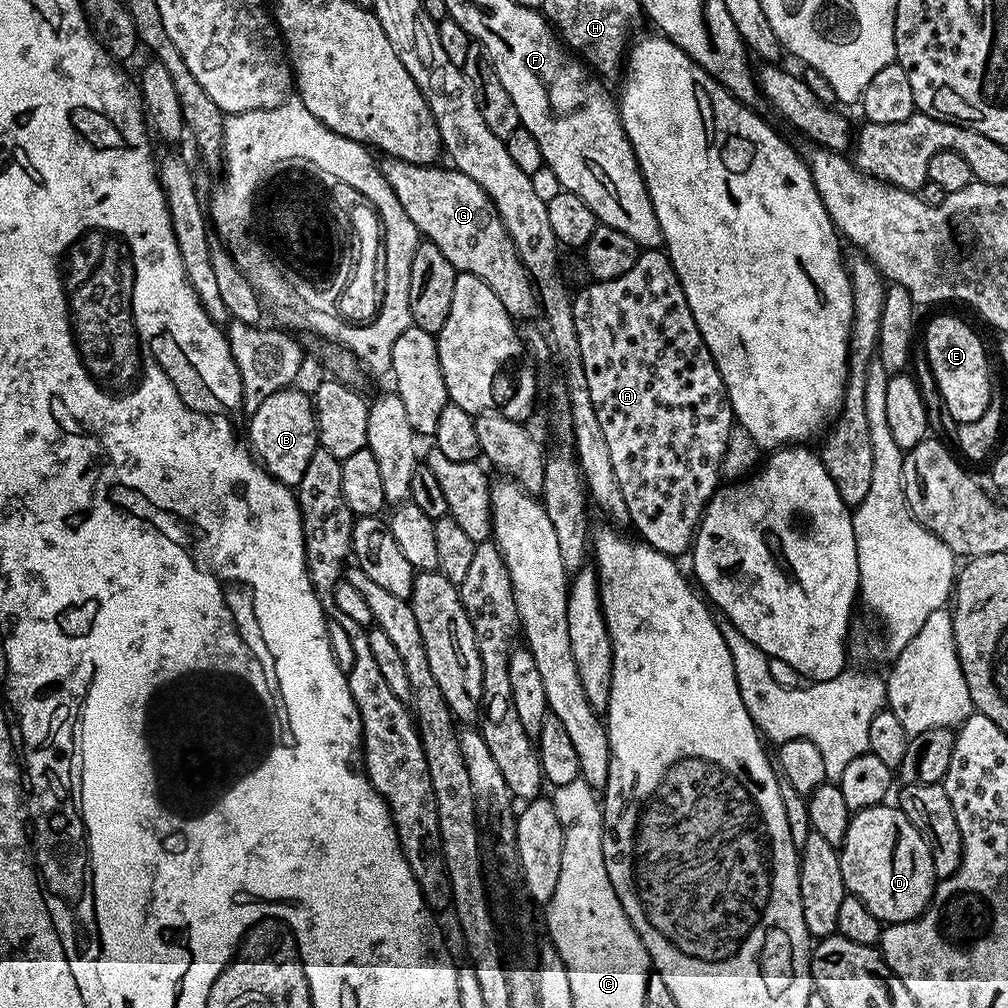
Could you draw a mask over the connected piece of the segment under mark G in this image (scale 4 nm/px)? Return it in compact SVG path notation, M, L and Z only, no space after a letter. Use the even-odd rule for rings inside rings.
M391 158L381 159L379 165L410 222L414 222L427 243L438 246L438 250L450 258L457 272L469 272L482 278L486 286L498 294L502 306L506 306L513 318L537 315L538 297L532 277L520 260L506 226L500 221L494 202L474 178L447 167L411 164Z

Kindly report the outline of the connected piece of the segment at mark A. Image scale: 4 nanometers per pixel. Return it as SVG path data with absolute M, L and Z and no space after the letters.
M633 270L613 280L589 283L589 288L578 291L572 298L574 314L574 330L578 330L578 347L582 349L582 366L586 370L586 386L590 390L590 402L594 402L594 414L598 414L598 423L602 425L602 435L606 438L606 446L610 449L610 462L614 465L614 476L618 478L618 488L622 490L622 498L626 498L626 508L631 527L640 531L639 539L649 544L654 550L673 558L691 549L696 529L704 517L704 508L708 500L722 484L722 461L728 449L728 439L734 427L732 407L722 382L722 374L718 374L718 366L710 354L704 341L704 335L694 322L694 314L686 302L686 294L678 282L676 273L640 272Z

